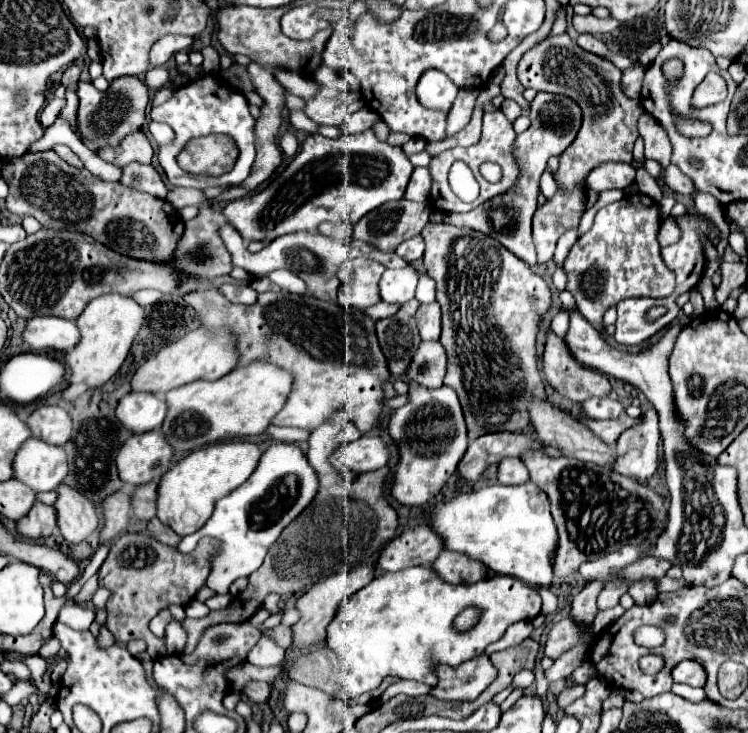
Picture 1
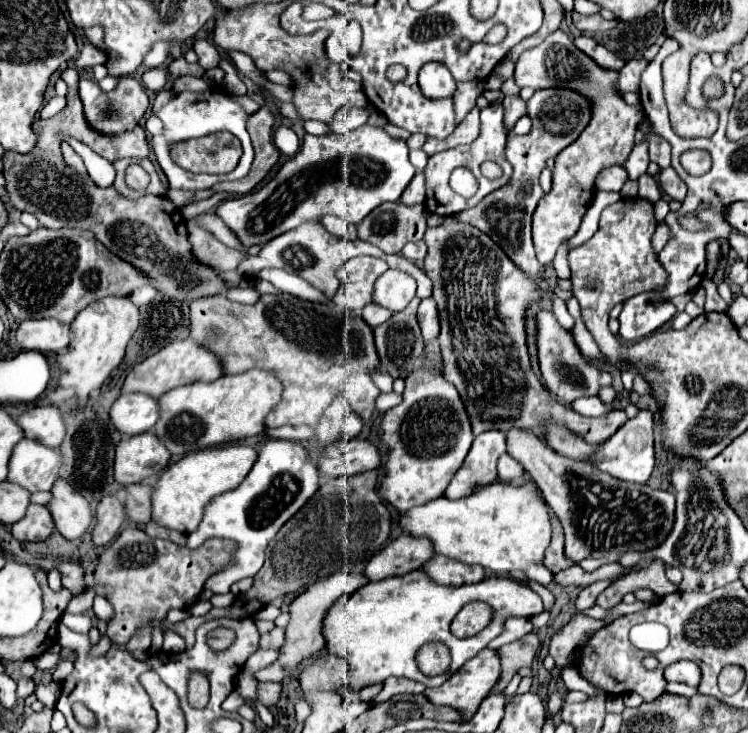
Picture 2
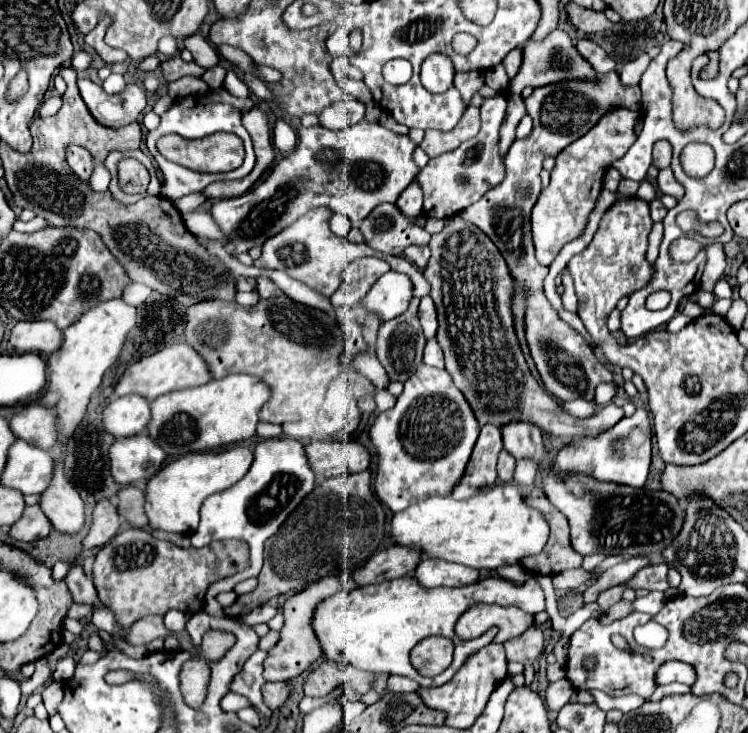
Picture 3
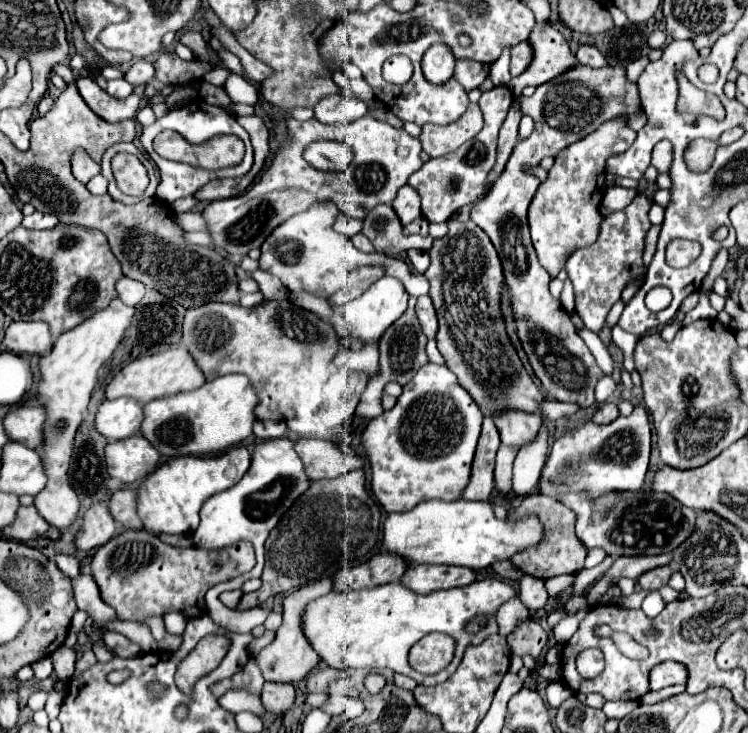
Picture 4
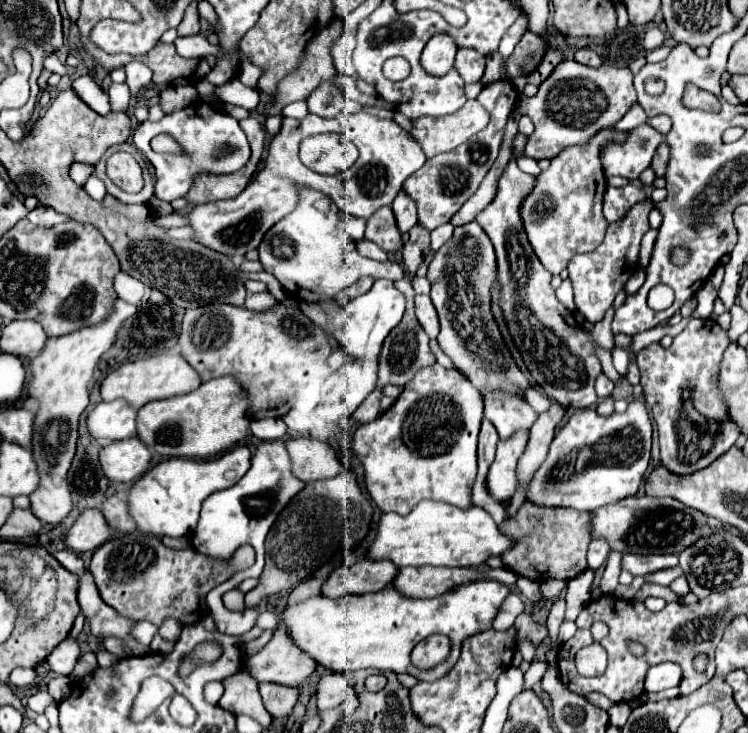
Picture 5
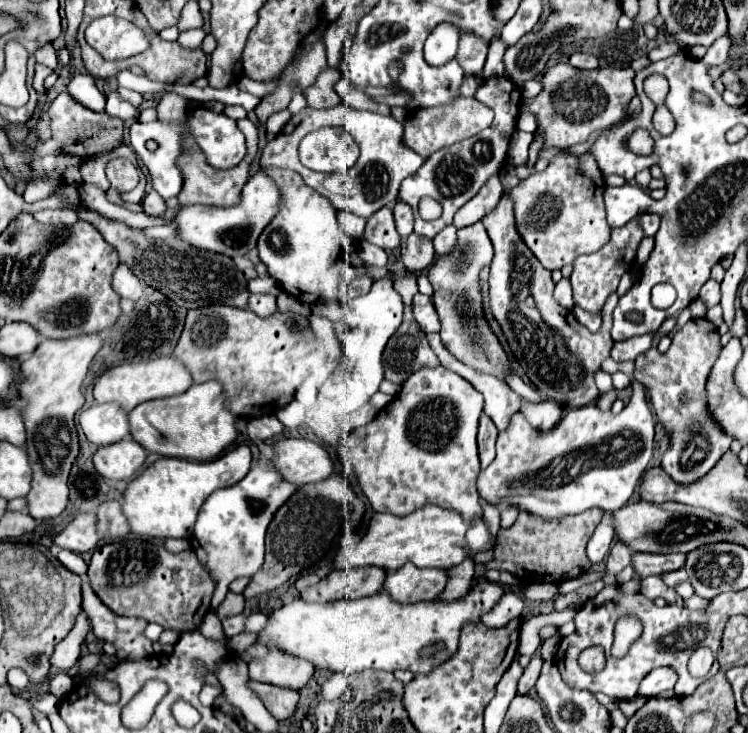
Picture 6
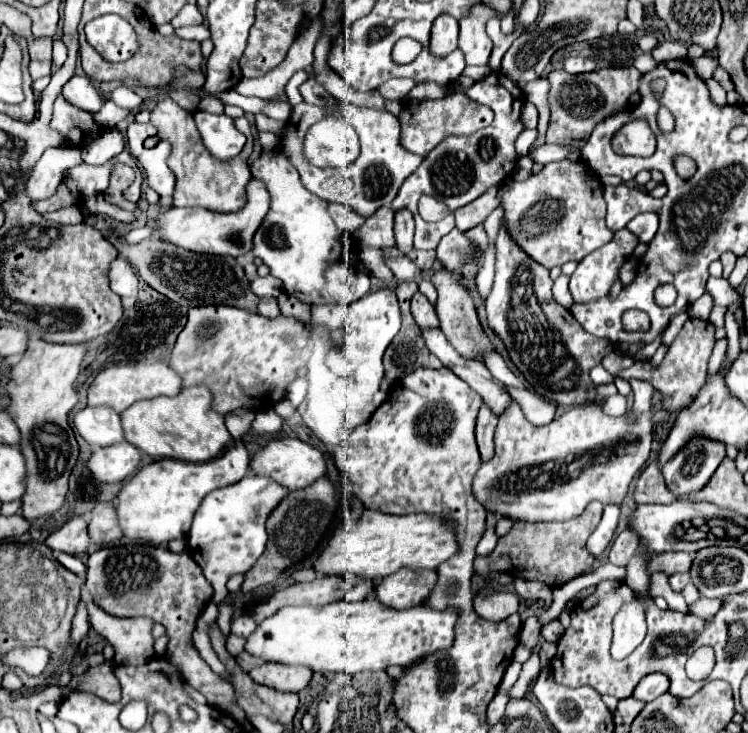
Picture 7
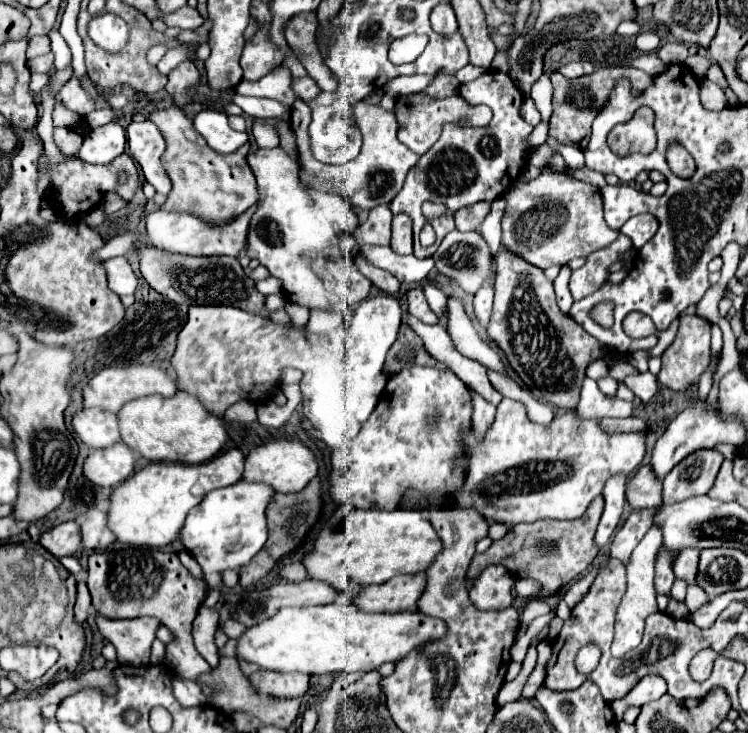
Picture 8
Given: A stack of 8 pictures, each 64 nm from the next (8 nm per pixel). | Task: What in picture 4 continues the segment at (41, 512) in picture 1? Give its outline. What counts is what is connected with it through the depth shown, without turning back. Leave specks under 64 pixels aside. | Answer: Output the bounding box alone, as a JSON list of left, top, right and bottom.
[4,506,50,542]

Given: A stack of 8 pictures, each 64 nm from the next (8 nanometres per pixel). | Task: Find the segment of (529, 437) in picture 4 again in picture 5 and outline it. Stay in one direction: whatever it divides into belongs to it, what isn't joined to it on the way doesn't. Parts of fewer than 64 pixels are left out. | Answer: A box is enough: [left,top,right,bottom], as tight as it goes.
[484,392,538,440]

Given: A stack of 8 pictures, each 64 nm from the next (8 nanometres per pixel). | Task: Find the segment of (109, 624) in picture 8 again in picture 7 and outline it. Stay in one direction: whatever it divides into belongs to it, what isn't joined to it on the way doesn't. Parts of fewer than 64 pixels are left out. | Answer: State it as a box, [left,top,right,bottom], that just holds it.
[86,598,154,664]

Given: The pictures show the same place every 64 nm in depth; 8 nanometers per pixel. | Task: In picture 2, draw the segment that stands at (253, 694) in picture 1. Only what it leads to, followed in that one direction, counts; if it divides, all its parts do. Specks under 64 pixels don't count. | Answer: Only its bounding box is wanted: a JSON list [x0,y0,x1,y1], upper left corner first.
[256,682,282,706]

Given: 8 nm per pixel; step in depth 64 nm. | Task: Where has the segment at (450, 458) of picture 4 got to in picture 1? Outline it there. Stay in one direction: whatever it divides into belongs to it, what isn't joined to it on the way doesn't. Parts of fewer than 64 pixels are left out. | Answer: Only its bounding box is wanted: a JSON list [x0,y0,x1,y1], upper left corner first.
[390,382,466,506]

